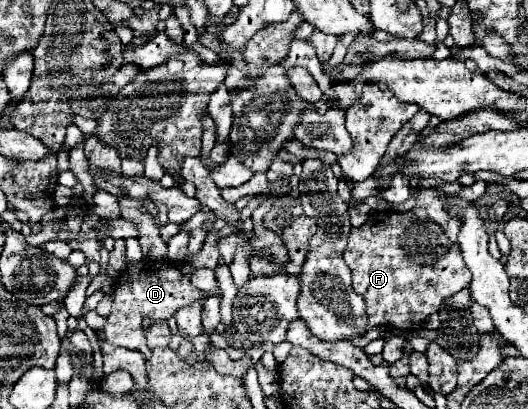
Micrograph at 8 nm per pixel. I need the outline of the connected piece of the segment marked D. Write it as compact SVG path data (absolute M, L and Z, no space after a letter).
M143 258L137 264L127 264L127 268L121 272L119 278L119 288L113 292L113 310L107 316L107 326L105 326L105 338L111 344L125 346L125 348L135 348L143 352L147 358L151 356L149 346L145 344L145 334L141 330L141 318L151 316L155 320L169 320L179 308L203 300L205 292L197 290L189 276L183 276L179 272L179 264L173 264L169 260L155 260L155 258Z

